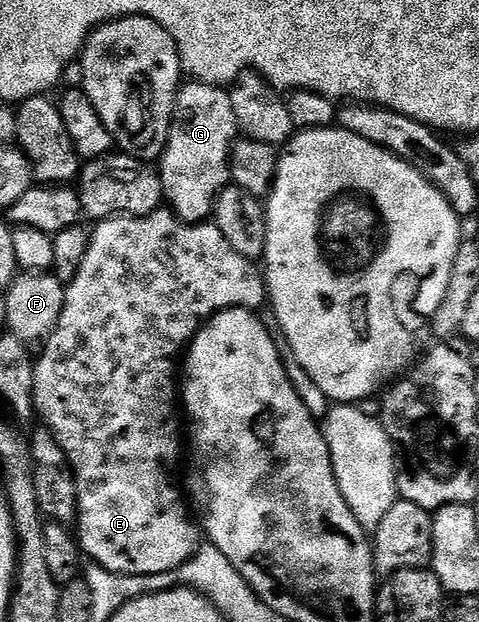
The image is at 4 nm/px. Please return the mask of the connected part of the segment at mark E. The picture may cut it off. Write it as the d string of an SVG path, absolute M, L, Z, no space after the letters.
M161 209L143 219L117 217L101 219L91 228L86 257L76 271L74 281L64 288L64 308L62 317L58 317L58 325L52 330L43 344L44 352L35 360L34 369L34 401L35 414L44 418L43 426L52 432L53 437L62 445L68 458L68 464L78 485L76 494L76 523L81 552L95 566L105 567L115 575L161 575L180 568L190 561L202 546L202 531L190 510L190 503L184 500L184 491L180 488L180 454L185 454L186 439L180 436L176 422L182 419L182 391L178 386L178 376L182 371L182 356L187 352L191 341L208 322L209 318L231 307L245 307L248 311L259 312L268 299L268 288L261 268L242 253L238 253L222 237L220 230L211 222L186 223L173 215L171 210Z

